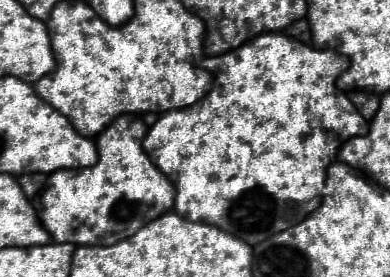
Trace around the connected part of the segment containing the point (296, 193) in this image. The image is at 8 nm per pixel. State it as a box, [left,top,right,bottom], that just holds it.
[142,33,368,245]

